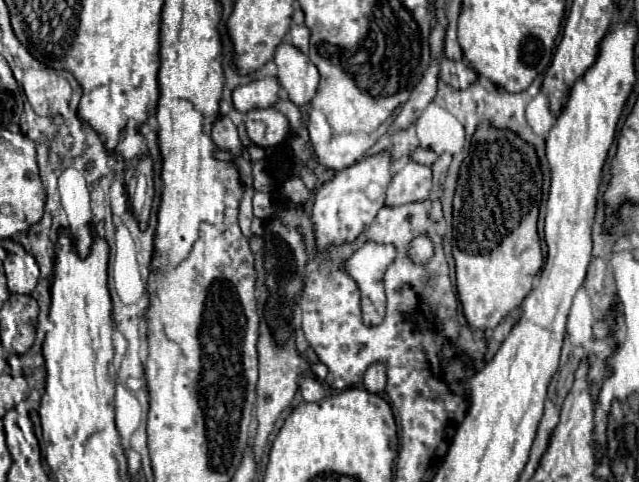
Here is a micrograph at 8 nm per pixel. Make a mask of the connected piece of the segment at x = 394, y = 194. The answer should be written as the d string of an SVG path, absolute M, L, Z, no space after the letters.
M409 161L389 183L385 205L403 205L427 199L431 191L431 169Z

